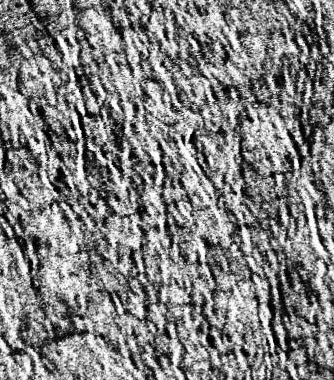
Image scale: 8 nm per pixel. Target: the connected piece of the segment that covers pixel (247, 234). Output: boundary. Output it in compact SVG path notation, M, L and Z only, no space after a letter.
M239 226L237 232L233 234L233 242L239 246L243 254L251 254L257 246L257 232L251 230L249 226Z

